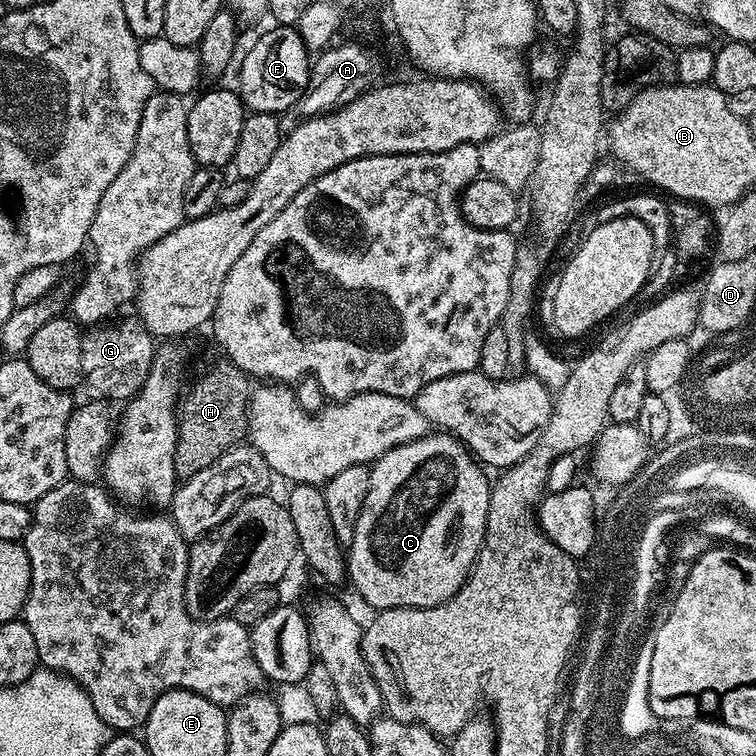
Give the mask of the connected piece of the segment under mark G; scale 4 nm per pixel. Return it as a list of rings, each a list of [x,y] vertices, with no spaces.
[[[139,317],[126,318],[114,326],[100,324],[89,327],[82,335],[83,397],[90,401],[121,402],[137,395],[148,377],[156,340]]]

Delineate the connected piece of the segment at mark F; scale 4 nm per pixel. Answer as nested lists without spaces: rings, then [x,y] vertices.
[[[274,26],[272,28],[272,30],[264,33],[245,54],[238,72],[236,88],[249,111],[281,115],[286,110],[291,111],[306,91],[312,60],[308,48],[302,42],[300,33],[295,27]]]

